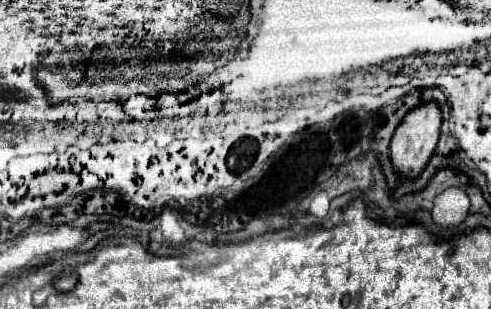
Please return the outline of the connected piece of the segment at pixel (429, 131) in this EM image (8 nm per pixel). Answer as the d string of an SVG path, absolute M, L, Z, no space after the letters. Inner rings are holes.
M434 102L422 104L418 108L414 108L412 112L408 112L406 118L402 120L402 124L398 126L398 130L394 132L394 138L390 144L390 162L392 162L394 170L400 172L402 176L406 176L408 180L416 180L422 174L422 170L426 168L426 164L438 144L440 126L442 126L442 112L440 112L438 104L434 104Z

